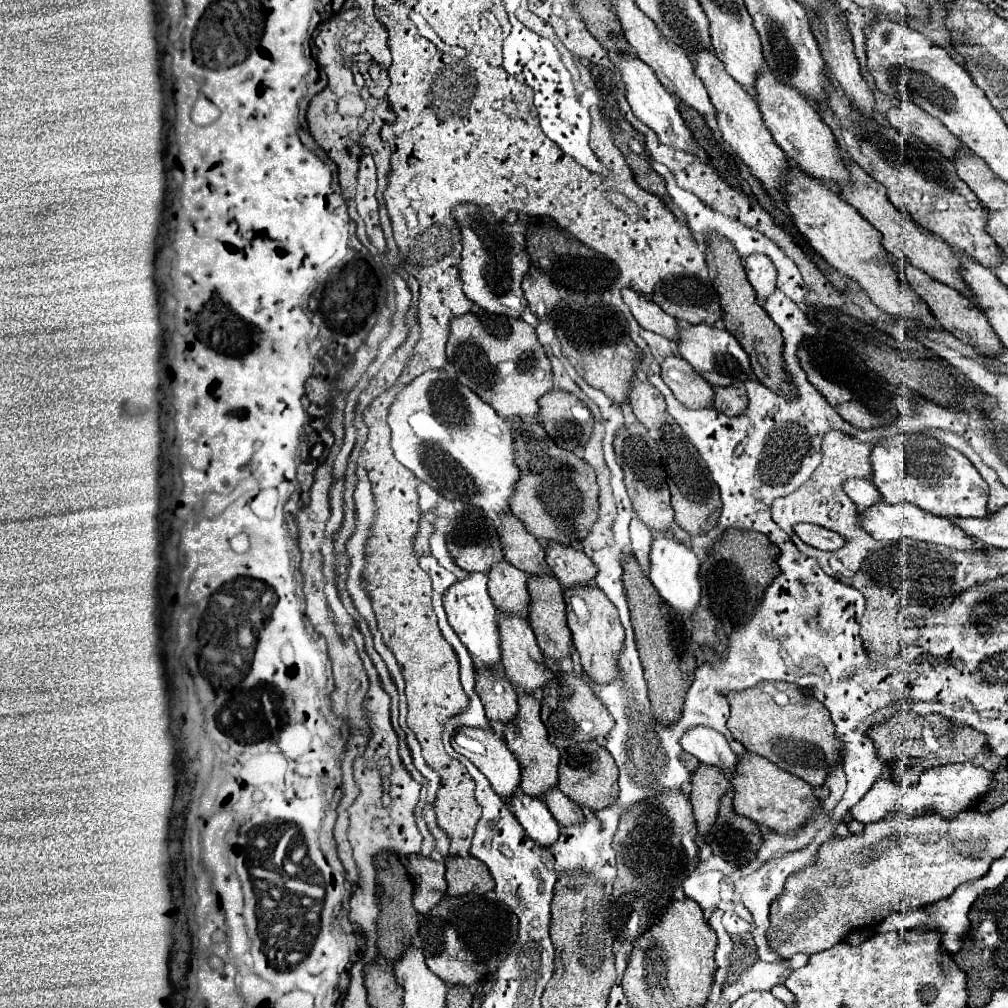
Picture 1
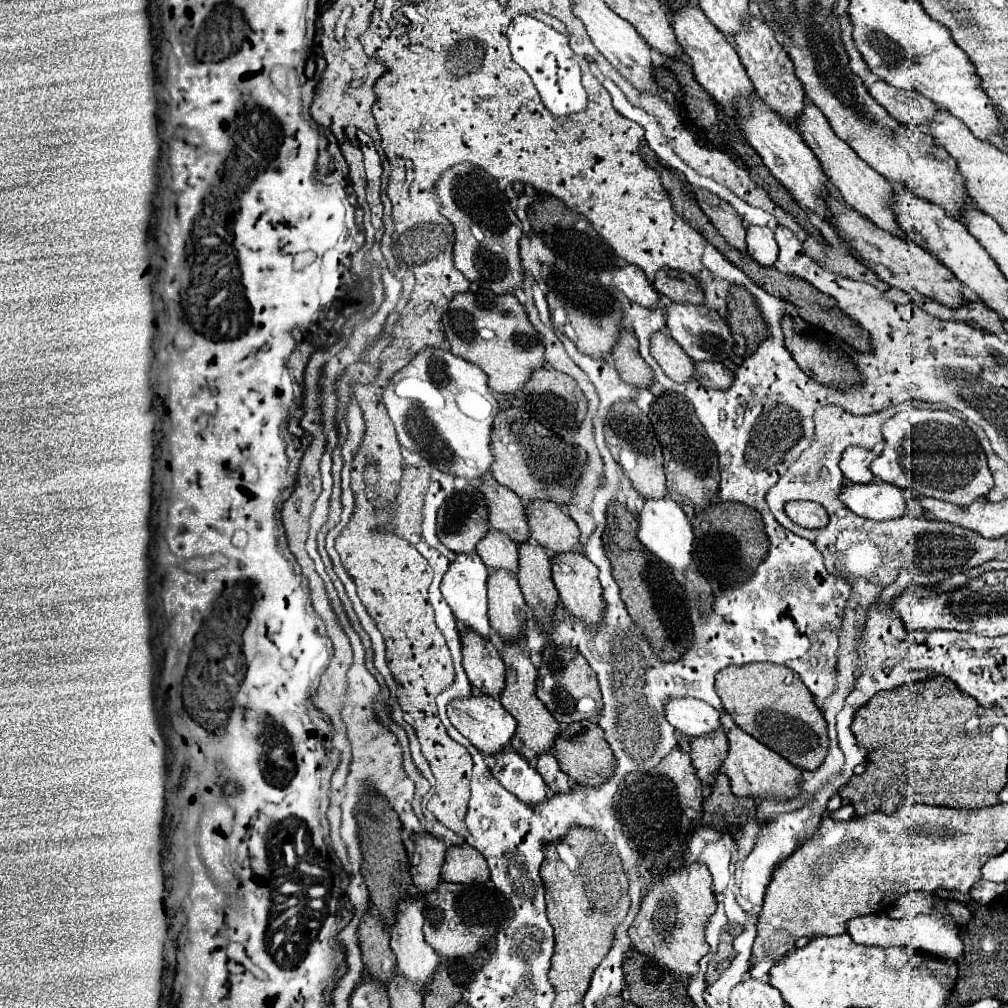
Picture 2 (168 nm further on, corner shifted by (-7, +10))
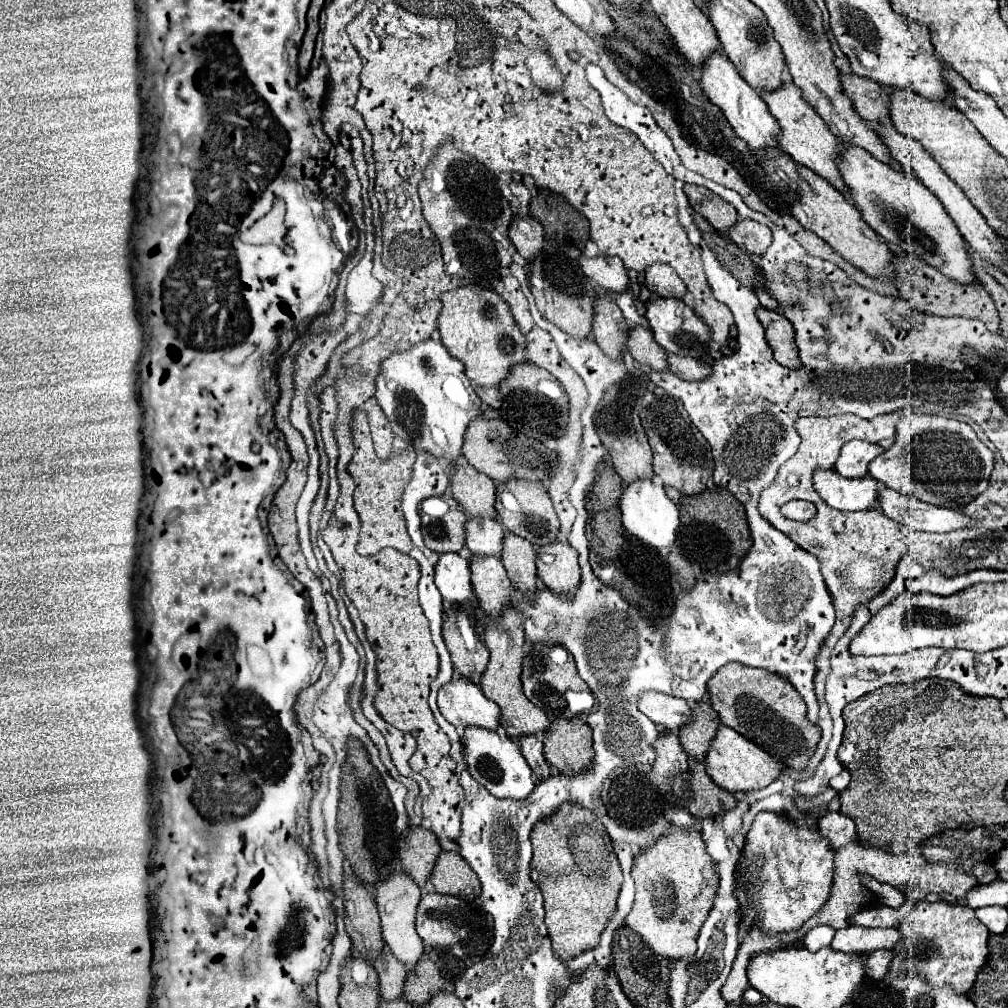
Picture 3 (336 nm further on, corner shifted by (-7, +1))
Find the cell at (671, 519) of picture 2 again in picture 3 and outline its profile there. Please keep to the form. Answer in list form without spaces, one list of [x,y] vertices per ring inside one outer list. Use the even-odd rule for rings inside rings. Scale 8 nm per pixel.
[[[653,475],[651,479],[639,479],[633,481],[631,485],[625,485],[619,495],[619,509],[623,515],[623,527],[635,535],[639,541],[655,547],[657,551],[671,551],[675,537],[677,537],[677,527],[679,527],[679,509],[677,505],[665,495],[663,481]]]

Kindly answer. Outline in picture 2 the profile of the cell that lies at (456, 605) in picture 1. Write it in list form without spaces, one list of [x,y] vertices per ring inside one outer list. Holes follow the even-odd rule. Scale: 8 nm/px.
[[[469,552],[469,554],[457,554],[455,562],[449,564],[449,570],[441,582],[443,598],[453,610],[455,618],[461,622],[461,626],[479,632],[479,636],[483,638],[489,638],[489,630],[491,630],[489,612],[487,612],[487,578],[489,578],[489,570],[479,558],[479,554]]]

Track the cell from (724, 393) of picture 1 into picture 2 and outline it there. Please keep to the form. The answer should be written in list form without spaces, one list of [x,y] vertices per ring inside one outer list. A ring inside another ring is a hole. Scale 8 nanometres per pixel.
[[[695,362],[695,378],[699,384],[715,390],[727,390],[735,380],[733,372],[719,362]]]

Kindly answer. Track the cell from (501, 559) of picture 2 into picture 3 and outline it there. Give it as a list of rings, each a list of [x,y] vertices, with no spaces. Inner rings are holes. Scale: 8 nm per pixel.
[[[469,517],[465,523],[465,543],[473,555],[501,555],[503,525],[497,519]]]

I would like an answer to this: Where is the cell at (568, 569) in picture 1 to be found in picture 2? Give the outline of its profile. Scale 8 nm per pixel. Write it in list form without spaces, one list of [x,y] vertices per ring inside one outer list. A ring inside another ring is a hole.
[[[535,500],[527,510],[531,538],[537,540],[551,556],[559,552],[579,552],[579,528],[577,524],[553,502]]]

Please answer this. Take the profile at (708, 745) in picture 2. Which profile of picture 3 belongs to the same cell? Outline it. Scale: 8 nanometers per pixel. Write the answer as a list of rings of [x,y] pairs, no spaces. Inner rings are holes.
[[[703,701],[703,705],[693,705],[691,713],[695,713],[695,717],[691,717],[691,725],[683,725],[683,729],[679,729],[679,741],[689,757],[699,761],[705,759],[709,749],[707,745],[719,729],[719,717],[707,701]]]

